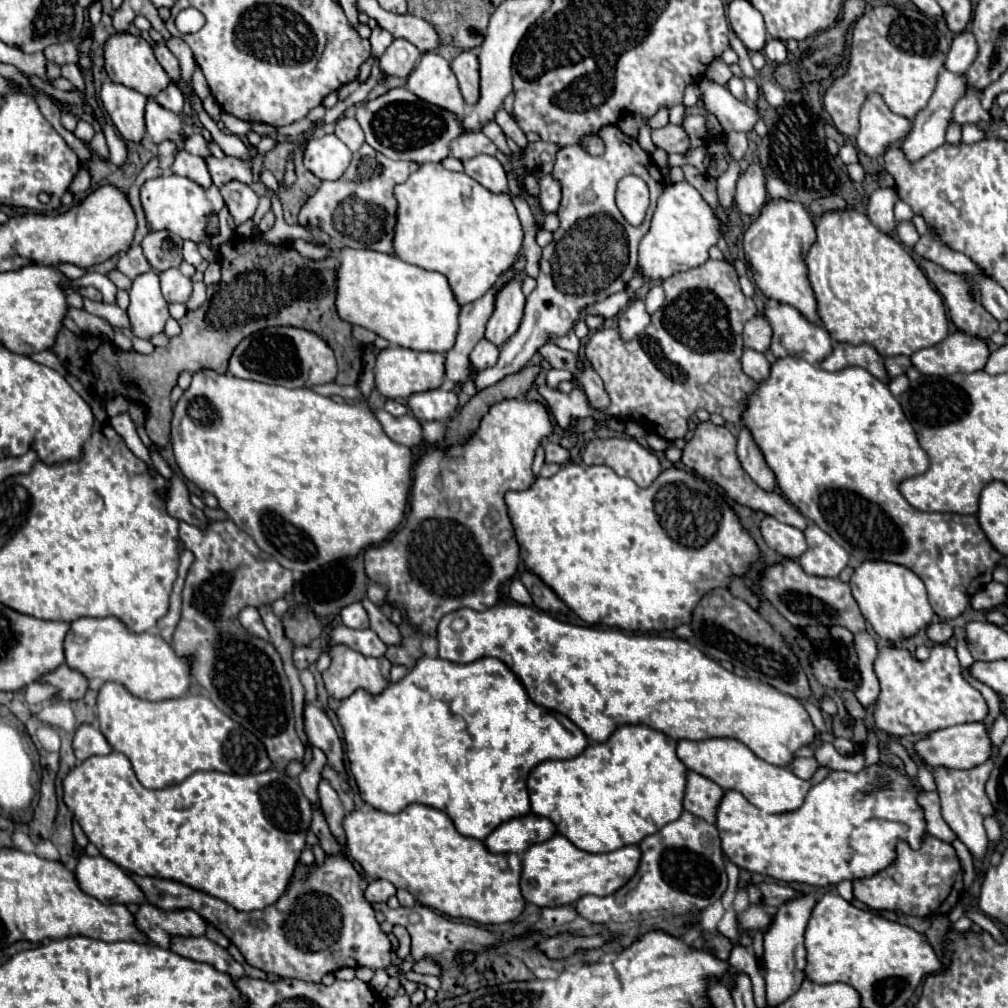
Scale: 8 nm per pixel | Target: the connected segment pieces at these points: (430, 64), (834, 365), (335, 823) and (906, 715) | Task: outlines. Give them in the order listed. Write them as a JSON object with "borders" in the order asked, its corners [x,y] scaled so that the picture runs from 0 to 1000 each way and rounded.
{"borders":[[[[420,53],[414,68],[404,78],[404,86],[414,96],[449,110],[453,116],[461,114],[461,100],[455,92],[453,76],[449,74],[445,61],[436,53]]],[[[828,340],[826,350],[814,360],[818,368],[834,368],[838,364],[856,364],[866,374],[880,378],[880,366],[876,354],[870,350],[866,342],[844,342],[844,340]]],[[[320,771],[316,775],[316,793],[318,793],[320,809],[322,809],[324,816],[326,816],[326,822],[330,824],[330,828],[334,830],[334,834],[338,838],[342,838],[342,826],[340,826],[340,820],[338,820],[338,814],[342,811],[342,805],[340,805],[340,799],[336,795],[336,789],[326,779],[326,775],[320,773]]],[[[941,638],[928,640],[920,656],[910,656],[894,642],[876,642],[868,654],[874,688],[868,703],[868,721],[884,731],[920,729],[943,719],[977,715],[981,701],[975,689],[953,670],[947,644]]]]}

